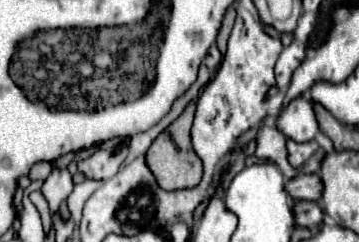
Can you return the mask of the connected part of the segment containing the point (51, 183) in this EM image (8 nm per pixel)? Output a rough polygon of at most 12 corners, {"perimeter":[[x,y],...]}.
{"perimeter":[[53,167],[41,193],[49,209],[59,211],[73,191],[71,173]]}

